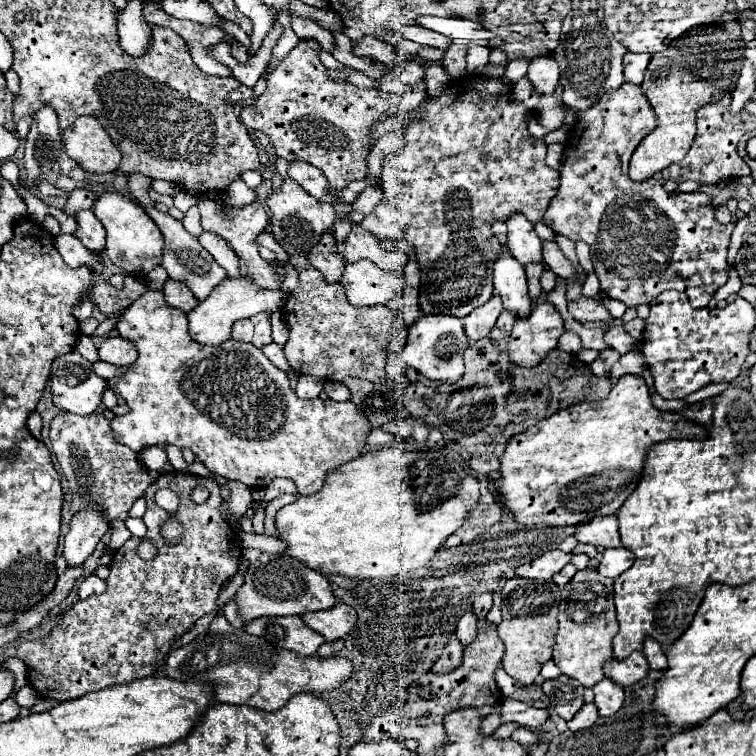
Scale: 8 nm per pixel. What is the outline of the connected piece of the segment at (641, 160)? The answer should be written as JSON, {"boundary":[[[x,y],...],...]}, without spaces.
{"boundary":[[[725,12],[721,18],[733,18],[733,22],[715,22],[713,26],[693,28],[693,34],[687,32],[675,40],[675,52],[671,52],[671,60],[663,60],[659,68],[647,68],[641,88],[655,110],[659,124],[633,152],[629,164],[631,180],[649,180],[667,166],[683,160],[695,138],[697,110],[733,92],[735,80],[739,78],[739,68],[743,66],[745,42],[741,36],[741,24],[737,22],[739,14]]]}

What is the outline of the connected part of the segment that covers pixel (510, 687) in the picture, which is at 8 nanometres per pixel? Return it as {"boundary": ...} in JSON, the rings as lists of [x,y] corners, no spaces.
{"boundary":[[[499,668],[497,670],[497,684],[499,684],[499,688],[501,688],[501,694],[507,698],[507,696],[511,696],[515,690],[517,690],[517,682],[503,670],[503,668]]]}

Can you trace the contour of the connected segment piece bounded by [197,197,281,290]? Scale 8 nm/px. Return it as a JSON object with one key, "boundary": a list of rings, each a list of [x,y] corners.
{"boundary":[[[203,197],[197,204],[197,207],[201,214],[201,224],[204,231],[213,232],[217,236],[221,236],[231,248],[233,252],[237,254],[239,258],[239,268],[241,268],[241,276],[247,276],[253,280],[253,284],[259,288],[259,290],[279,290],[281,288],[281,278],[277,276],[275,268],[271,266],[271,262],[263,260],[259,256],[259,246],[255,242],[257,234],[263,232],[267,228],[267,212],[265,208],[259,204],[259,202],[253,202],[253,204],[247,204],[247,206],[241,206],[241,208],[233,208],[233,206],[225,206],[227,212],[219,212],[219,202],[215,200]]]}

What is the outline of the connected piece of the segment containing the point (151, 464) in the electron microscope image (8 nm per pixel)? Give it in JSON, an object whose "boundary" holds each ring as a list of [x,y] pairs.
{"boundary":[[[149,446],[149,448],[143,448],[143,452],[139,452],[139,462],[147,468],[147,470],[153,470],[153,472],[161,472],[167,464],[167,454],[161,446]]]}

